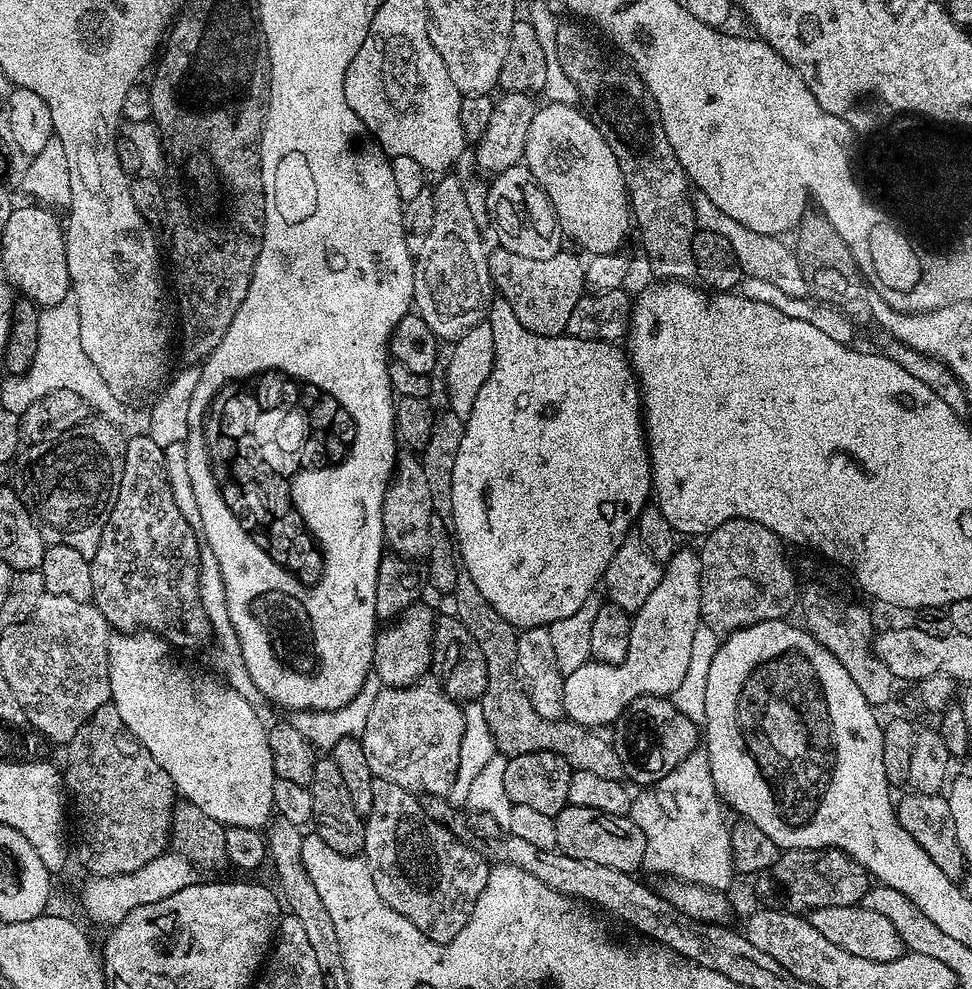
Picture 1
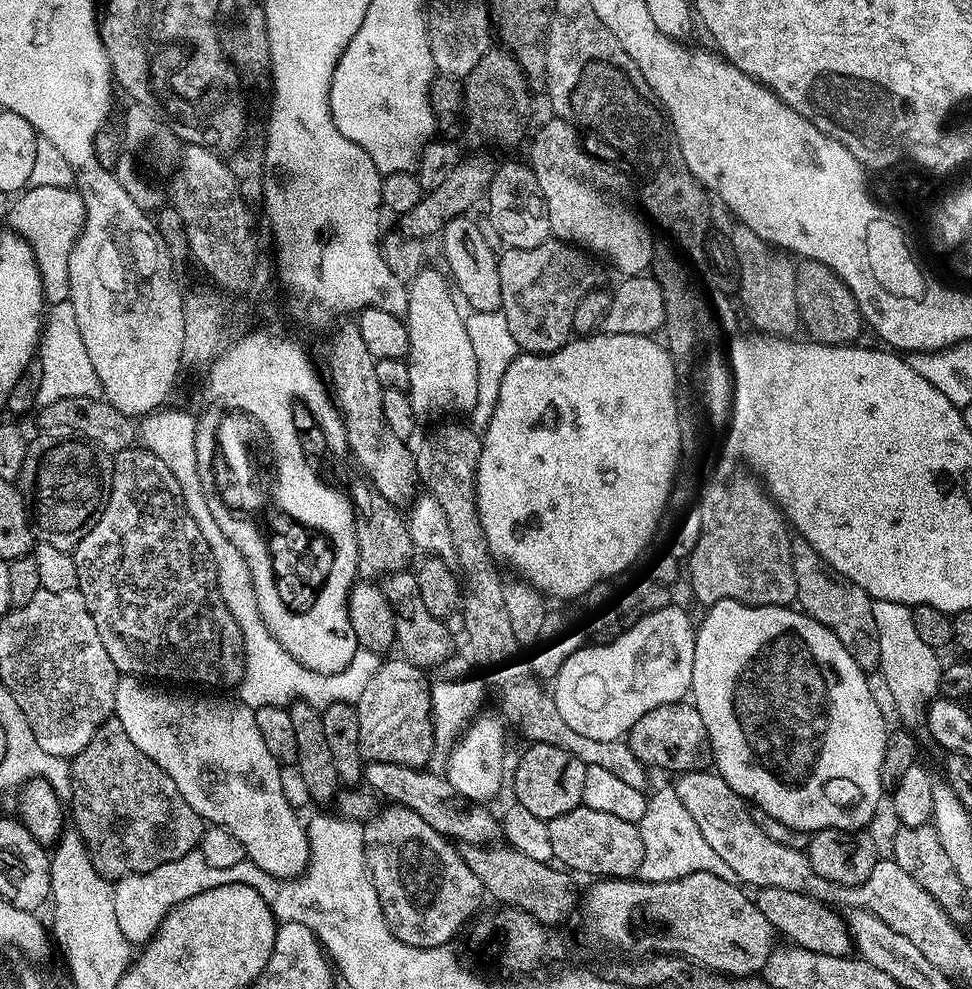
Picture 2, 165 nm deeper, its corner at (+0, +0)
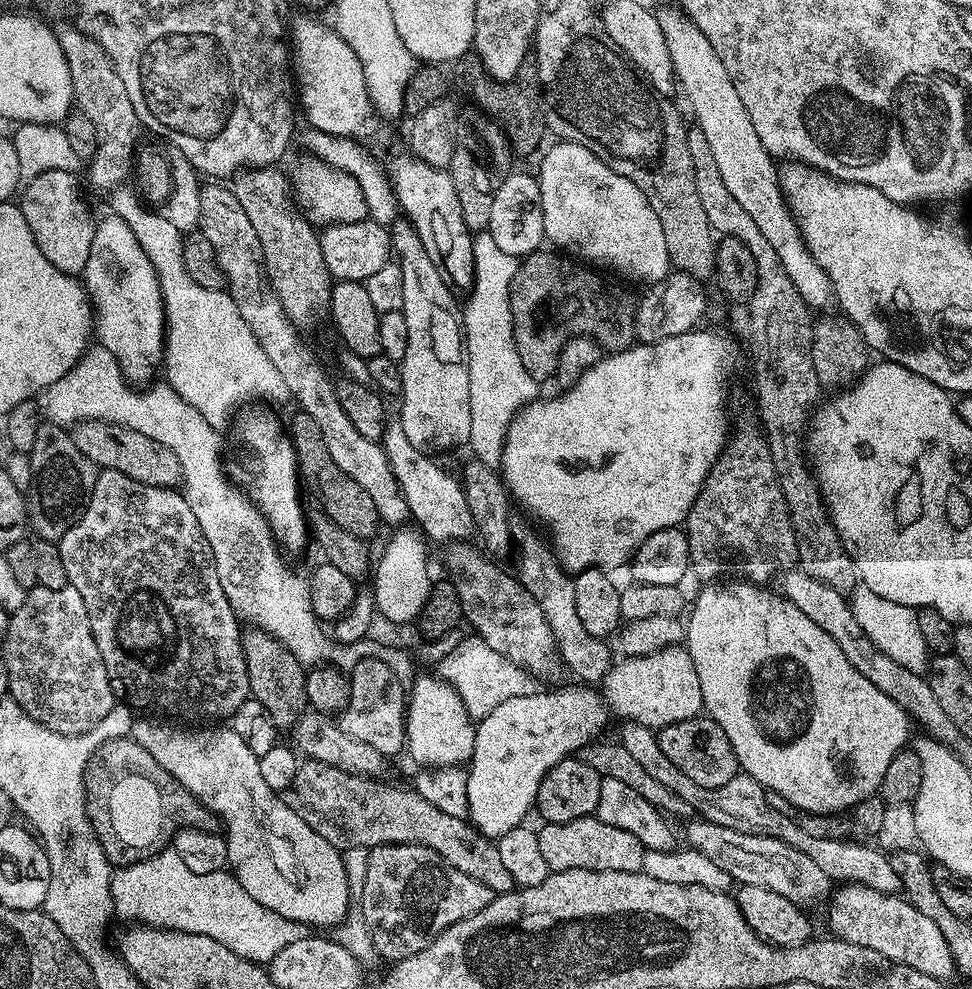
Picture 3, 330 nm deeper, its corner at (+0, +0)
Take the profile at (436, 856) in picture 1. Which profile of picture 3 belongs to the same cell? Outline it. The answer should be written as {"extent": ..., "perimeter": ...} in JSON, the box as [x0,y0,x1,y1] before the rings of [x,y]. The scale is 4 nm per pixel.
{"extent":[358,844,493,962],"perimeter":[[[383,844],[368,853],[358,912],[368,928],[375,955],[395,962],[426,950],[454,922],[462,922],[490,906],[493,895],[482,882],[466,878],[462,870],[454,870],[426,846]]]}

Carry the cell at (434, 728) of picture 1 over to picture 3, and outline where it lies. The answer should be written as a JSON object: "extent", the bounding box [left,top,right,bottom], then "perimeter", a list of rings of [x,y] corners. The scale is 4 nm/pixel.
{"extent":[342,658,406,758],"perimeter":[[[383,658],[360,660],[351,668],[350,702],[342,713],[342,727],[346,734],[354,734],[354,738],[374,746],[386,758],[405,751],[406,688]]]}

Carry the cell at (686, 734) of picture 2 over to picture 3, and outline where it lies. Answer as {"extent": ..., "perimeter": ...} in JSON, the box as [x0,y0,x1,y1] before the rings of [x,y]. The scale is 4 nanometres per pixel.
{"extent":[656,714,740,786],"perimeter":[[[707,714],[667,724],[659,729],[656,741],[662,754],[666,754],[666,758],[670,758],[670,762],[674,762],[674,766],[678,766],[678,770],[698,786],[723,786],[740,772],[740,763],[734,754],[734,746],[730,746],[730,738],[726,738],[722,726]]]}

